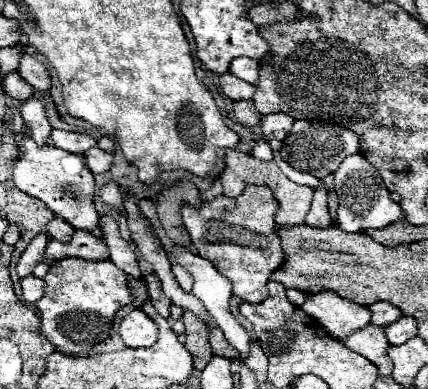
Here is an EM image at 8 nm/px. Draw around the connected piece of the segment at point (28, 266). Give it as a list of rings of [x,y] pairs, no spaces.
[[[38,234],[38,236],[28,244],[28,248],[24,250],[24,254],[22,254],[22,258],[20,258],[18,266],[16,266],[16,272],[18,272],[20,278],[32,274],[34,266],[40,262],[40,256],[42,256],[48,240],[50,240],[50,238],[48,238],[46,234]]]

